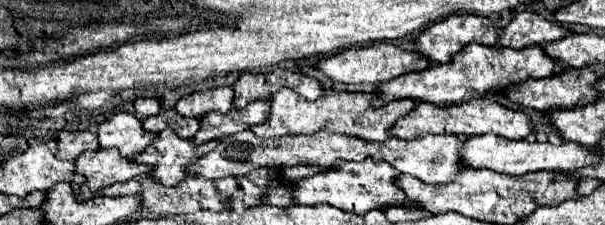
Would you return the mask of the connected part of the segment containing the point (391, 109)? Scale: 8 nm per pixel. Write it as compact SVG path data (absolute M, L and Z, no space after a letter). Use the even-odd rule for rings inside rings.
M281 89L271 97L271 115L265 123L253 125L251 131L257 137L269 137L269 139L279 139L289 135L299 135L299 133L315 133L319 129L333 129L339 133L349 133L367 141L385 141L391 137L391 129L397 123L397 119L409 115L413 107L419 103L415 99L401 99L387 103L383 107L373 107L373 101L377 99L377 93L333 93L333 95L323 95L317 101L305 101L299 93L293 89Z

